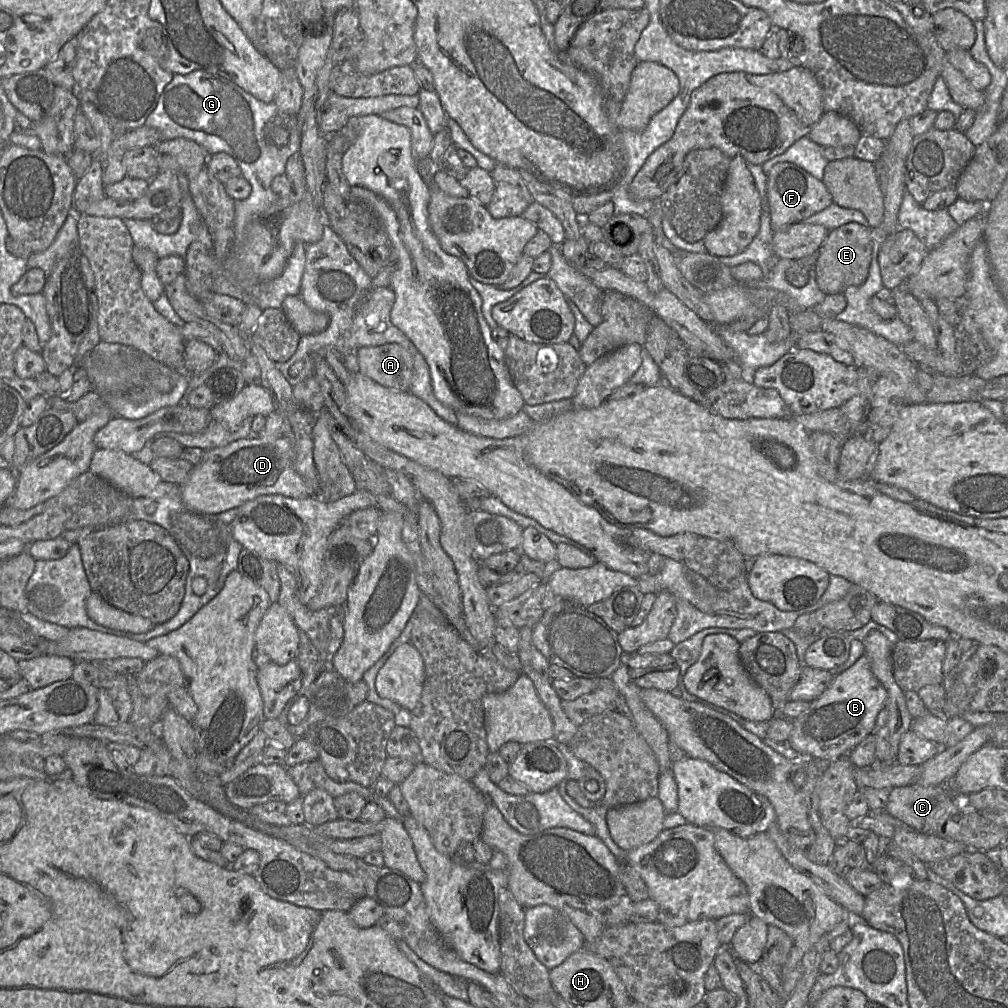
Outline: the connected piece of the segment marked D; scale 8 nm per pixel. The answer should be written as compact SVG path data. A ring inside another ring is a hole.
M285 436L240 439L204 451L188 481L181 486L184 505L189 510L206 515L219 515L261 495L282 495L296 499L313 496L294 468L294 450Z

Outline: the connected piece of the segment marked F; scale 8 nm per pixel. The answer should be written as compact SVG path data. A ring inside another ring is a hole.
M780 162L772 167L767 177L767 196L773 233L800 223L834 203L822 180L790 162Z

